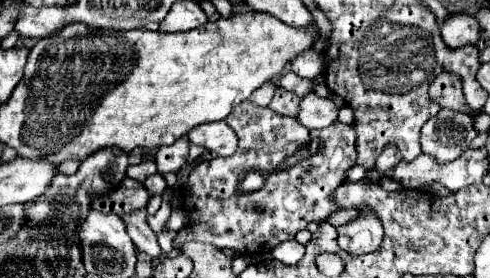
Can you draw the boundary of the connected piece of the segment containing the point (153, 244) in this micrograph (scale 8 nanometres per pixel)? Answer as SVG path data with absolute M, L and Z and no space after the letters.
M137 211L137 215L129 215L129 219L123 219L131 231L129 235L131 235L137 251L147 253L151 259L157 259L159 255L167 257L167 253L159 247L155 233L149 229L145 219L147 219L147 211Z

